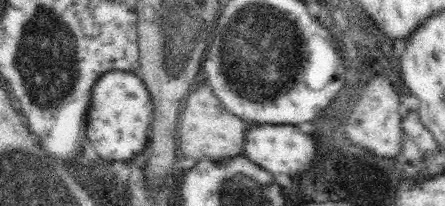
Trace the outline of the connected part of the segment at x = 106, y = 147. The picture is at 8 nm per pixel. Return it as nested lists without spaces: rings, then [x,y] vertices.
[[[108,71],[93,85],[87,117],[87,137],[98,155],[111,161],[134,159],[149,143],[154,118],[151,93],[135,72]]]

